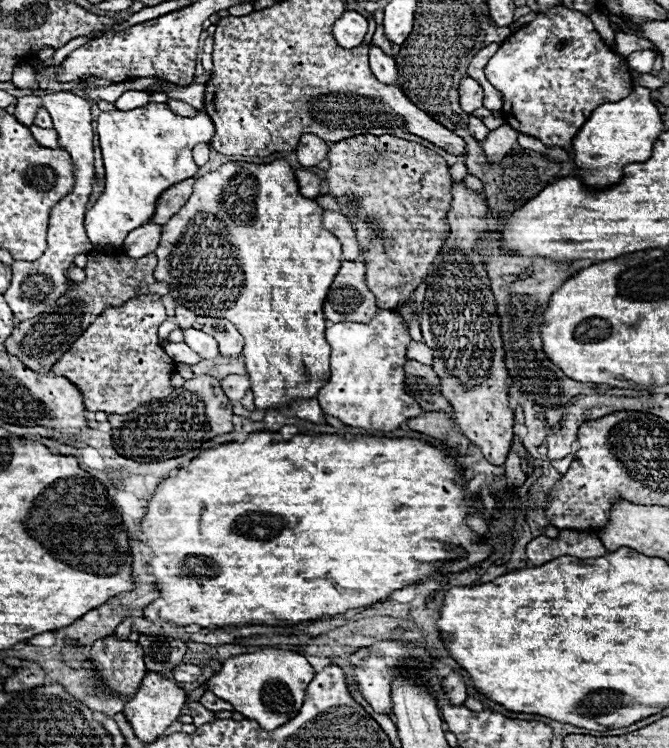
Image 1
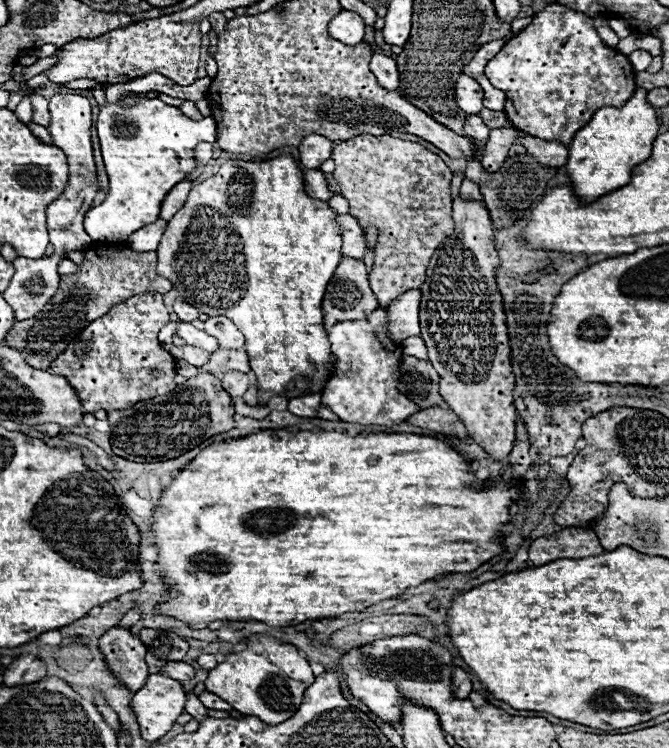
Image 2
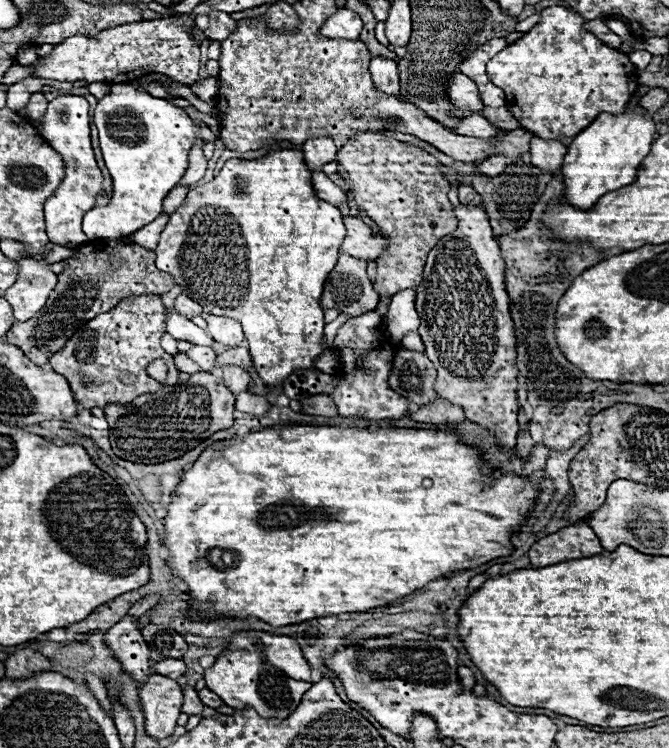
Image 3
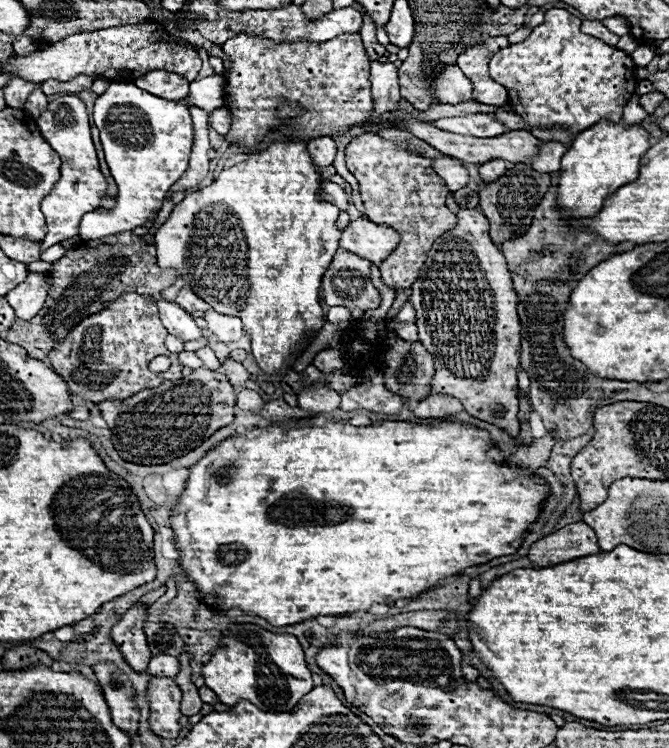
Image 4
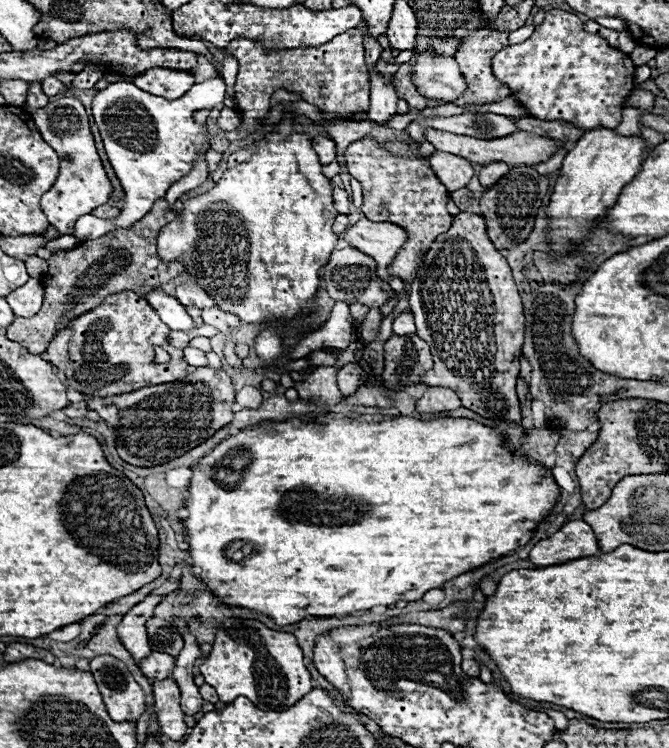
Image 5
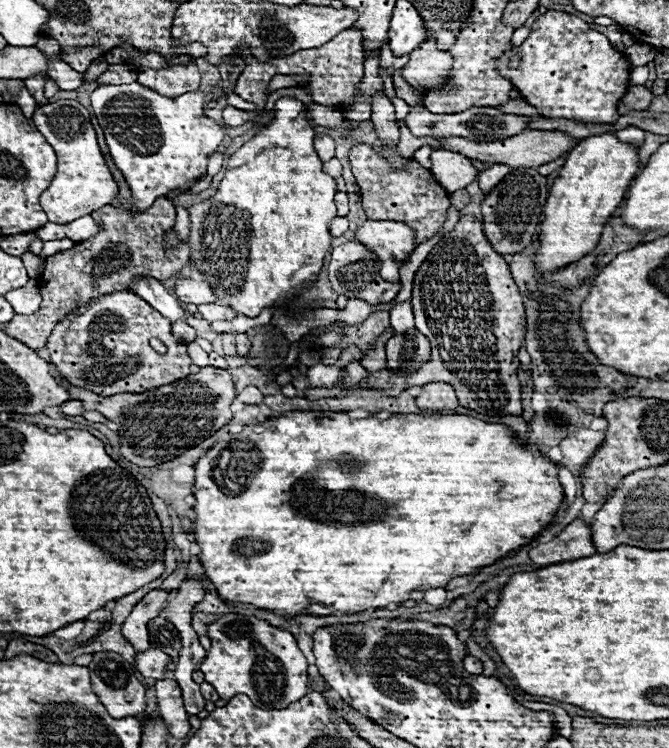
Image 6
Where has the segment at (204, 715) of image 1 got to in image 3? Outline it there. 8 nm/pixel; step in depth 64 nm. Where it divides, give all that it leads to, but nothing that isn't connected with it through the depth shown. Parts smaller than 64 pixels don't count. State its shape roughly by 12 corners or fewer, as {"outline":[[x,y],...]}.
{"outline":[[184,676],[178,678],[184,690],[182,712],[192,716],[200,714],[200,702],[194,686],[188,686]]}

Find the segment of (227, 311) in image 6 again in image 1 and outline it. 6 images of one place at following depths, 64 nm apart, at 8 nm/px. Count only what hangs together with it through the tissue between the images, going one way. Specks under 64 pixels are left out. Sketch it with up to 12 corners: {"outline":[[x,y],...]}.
{"outline":[[210,318],[202,330],[218,340],[224,356],[242,352],[244,338],[226,318]]}

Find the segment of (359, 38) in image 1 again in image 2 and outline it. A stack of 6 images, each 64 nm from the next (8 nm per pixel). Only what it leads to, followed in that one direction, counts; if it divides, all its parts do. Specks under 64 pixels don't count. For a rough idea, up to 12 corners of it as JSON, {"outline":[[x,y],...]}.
{"outline":[[350,10],[330,20],[328,34],[344,44],[358,44],[364,20]]}

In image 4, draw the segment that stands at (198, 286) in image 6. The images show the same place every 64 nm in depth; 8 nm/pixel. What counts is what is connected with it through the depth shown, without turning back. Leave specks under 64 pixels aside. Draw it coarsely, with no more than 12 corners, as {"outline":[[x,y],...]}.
{"outline":[[182,288],[176,302],[186,312],[208,310],[210,304],[192,292]]}

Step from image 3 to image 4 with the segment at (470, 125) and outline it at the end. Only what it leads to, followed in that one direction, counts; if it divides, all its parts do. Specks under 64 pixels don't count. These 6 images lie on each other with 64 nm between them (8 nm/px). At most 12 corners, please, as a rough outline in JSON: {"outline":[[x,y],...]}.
{"outline":[[492,114],[440,118],[446,132],[490,138],[508,132]]}

